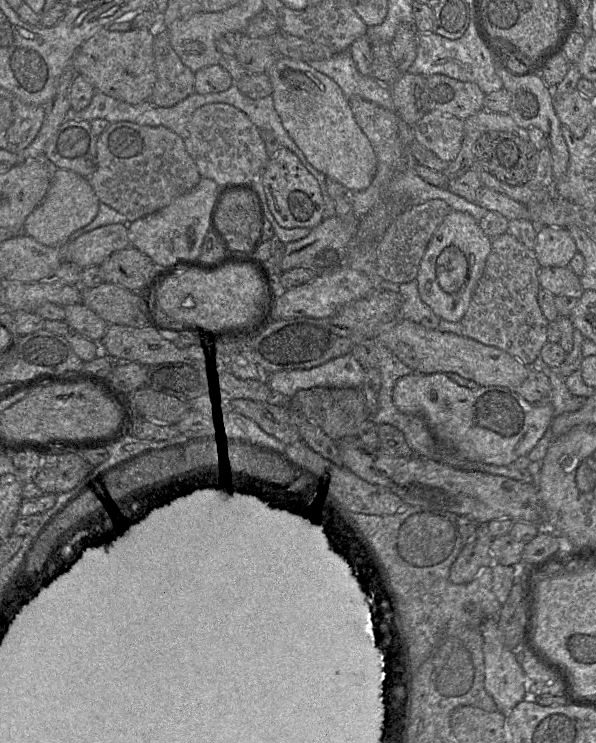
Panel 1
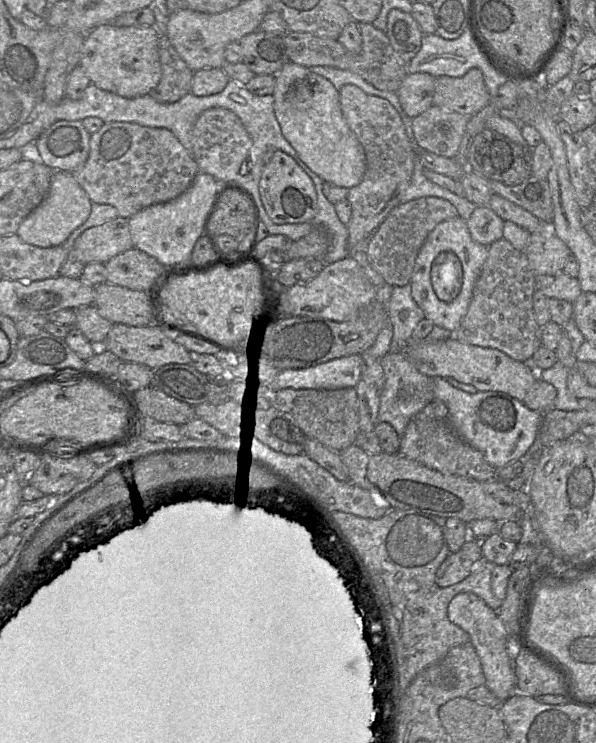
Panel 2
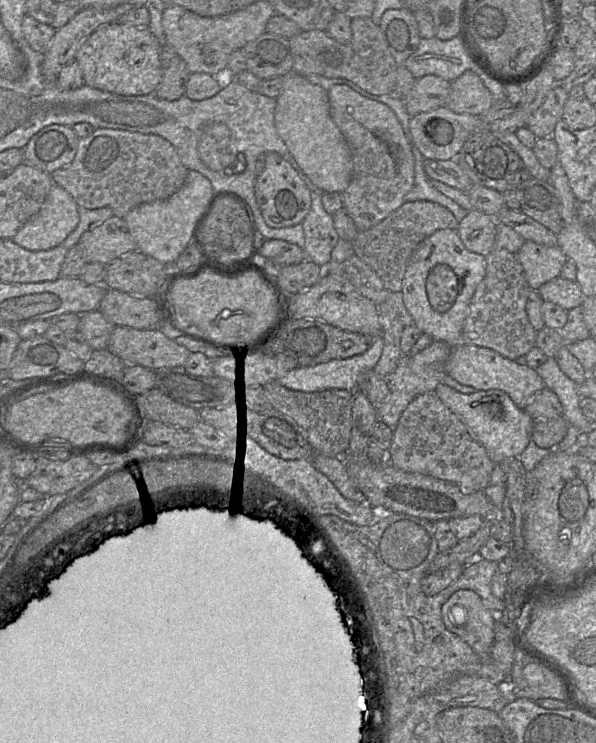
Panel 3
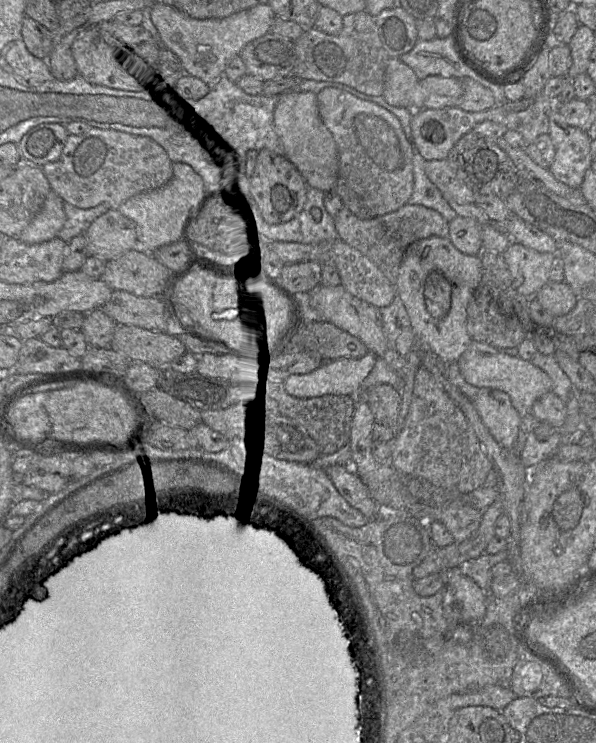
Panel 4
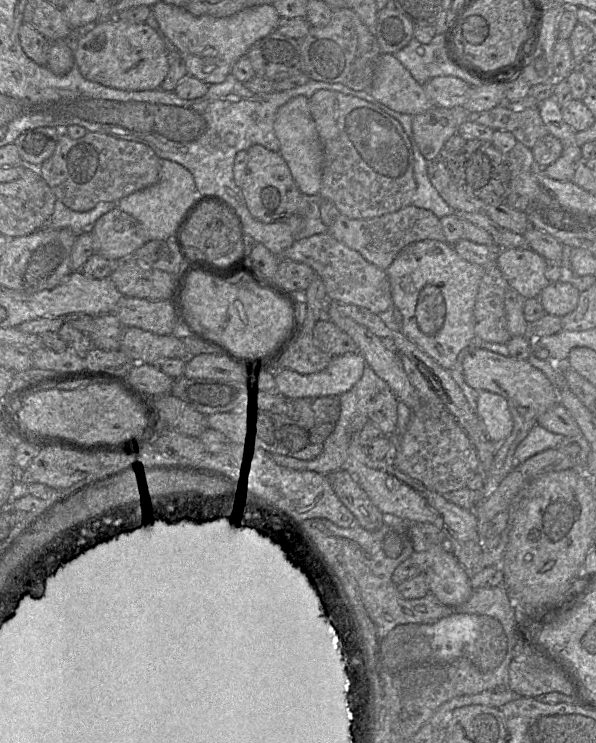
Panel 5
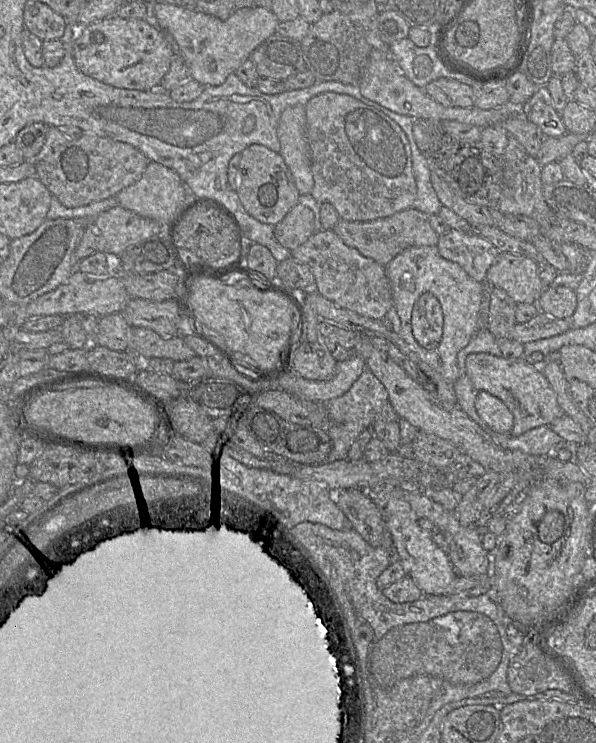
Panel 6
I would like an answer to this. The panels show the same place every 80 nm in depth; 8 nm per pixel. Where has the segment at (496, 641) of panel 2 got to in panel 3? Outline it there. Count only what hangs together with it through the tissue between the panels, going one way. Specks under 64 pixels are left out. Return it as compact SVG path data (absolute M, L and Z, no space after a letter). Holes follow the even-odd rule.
M470 589L454 592L442 606L442 618L446 627L465 640L482 659L489 657L495 637L496 614L485 606L476 592Z

